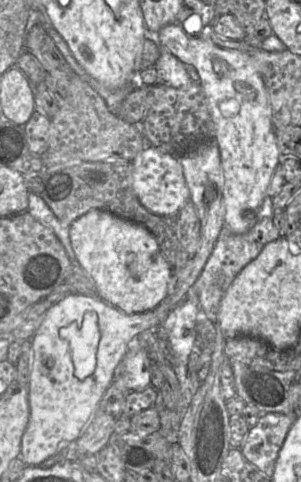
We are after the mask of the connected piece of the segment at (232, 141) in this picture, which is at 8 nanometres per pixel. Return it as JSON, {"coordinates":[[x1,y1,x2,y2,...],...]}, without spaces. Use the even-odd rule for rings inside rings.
{"coordinates":[[169,24,158,32,159,44,168,49,184,64,192,65,198,72,199,82,207,100,213,122,213,138,220,154,220,162,224,174,224,222,234,234,247,233,263,215,266,205,266,191,276,166,281,163,275,129,271,121,271,109,264,82,255,64,243,54,216,46,211,40,188,36,177,24],[236,82,246,83,251,93,241,93,235,89]]}

